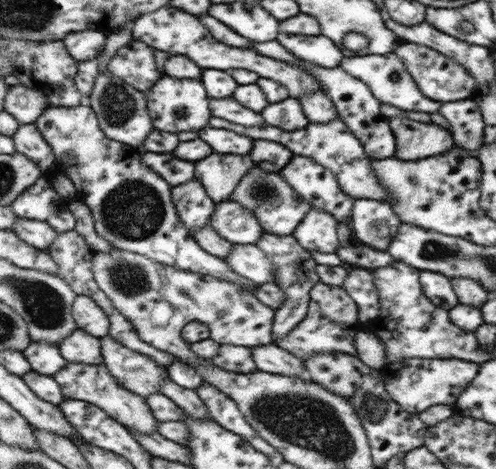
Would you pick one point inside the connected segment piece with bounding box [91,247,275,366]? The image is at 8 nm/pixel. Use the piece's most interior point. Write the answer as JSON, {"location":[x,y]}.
{"location":[159,300]}

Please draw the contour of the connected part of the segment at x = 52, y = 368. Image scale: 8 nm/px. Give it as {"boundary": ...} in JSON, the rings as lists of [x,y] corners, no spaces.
{"boundary":[[[32,341],[23,350],[23,355],[30,363],[32,371],[48,376],[53,376],[67,361],[59,353],[59,348],[48,341]]]}

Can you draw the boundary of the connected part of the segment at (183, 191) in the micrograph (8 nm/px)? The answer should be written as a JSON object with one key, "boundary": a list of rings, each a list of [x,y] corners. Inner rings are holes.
{"boundary":[[[198,180],[171,188],[172,203],[178,218],[189,230],[190,236],[202,227],[208,226],[214,216],[216,203],[208,196]]]}

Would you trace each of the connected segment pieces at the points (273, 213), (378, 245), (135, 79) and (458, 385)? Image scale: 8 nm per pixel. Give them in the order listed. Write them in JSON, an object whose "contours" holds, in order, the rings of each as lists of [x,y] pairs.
{"contours":[[[[252,168],[250,174],[246,174],[240,184],[230,194],[228,201],[240,203],[242,208],[254,213],[258,219],[261,229],[266,233],[277,235],[291,235],[297,224],[304,220],[304,216],[312,210],[309,203],[306,203],[297,192],[290,187],[279,173],[264,172],[260,168]]],[[[356,199],[349,220],[360,242],[381,251],[387,250],[402,223],[390,204],[370,199]]],[[[132,40],[108,61],[107,70],[140,92],[147,92],[164,74],[158,71],[153,48]]],[[[405,358],[400,362],[386,363],[380,368],[387,393],[404,411],[420,413],[438,404],[455,404],[470,381],[479,371],[479,365],[456,358],[442,360]]]]}

